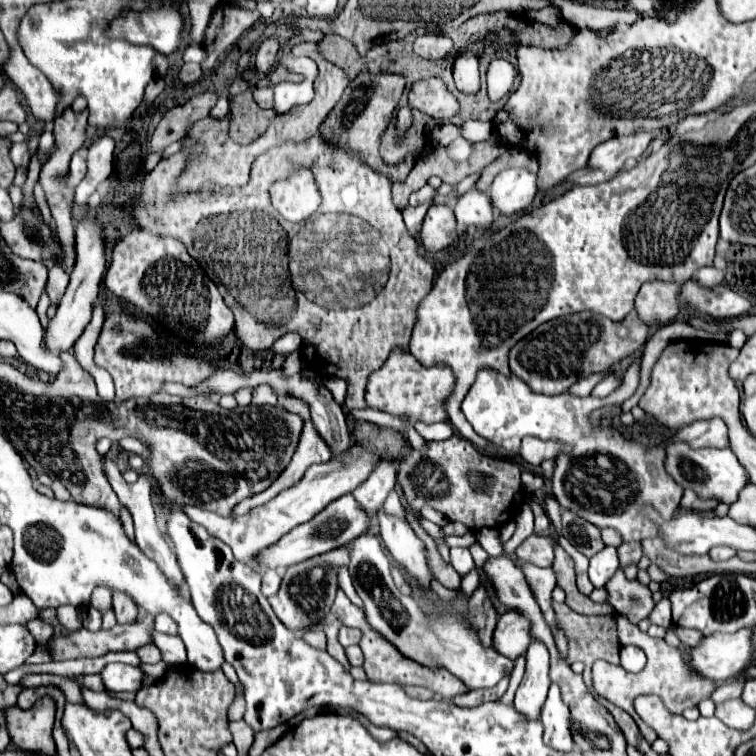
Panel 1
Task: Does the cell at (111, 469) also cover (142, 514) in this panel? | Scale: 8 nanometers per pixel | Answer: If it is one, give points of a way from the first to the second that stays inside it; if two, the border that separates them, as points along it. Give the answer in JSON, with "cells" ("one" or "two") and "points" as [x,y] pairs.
{"cells":"one","points":[[133,501]]}

